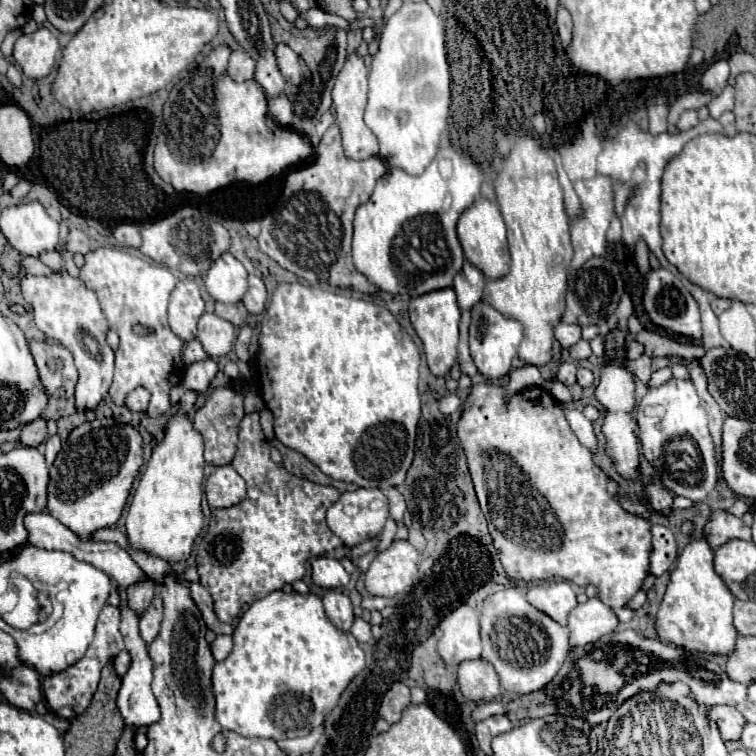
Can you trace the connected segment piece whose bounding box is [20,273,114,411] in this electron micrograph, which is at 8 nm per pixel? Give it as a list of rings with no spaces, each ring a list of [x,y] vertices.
[[[52,273],[50,277],[26,275],[20,279],[20,287],[24,299],[34,309],[34,319],[38,329],[48,339],[62,343],[74,355],[74,363],[78,369],[78,383],[74,393],[76,409],[78,411],[96,409],[106,399],[114,377],[114,351],[106,343],[108,327],[96,295],[68,273],[62,275]]]

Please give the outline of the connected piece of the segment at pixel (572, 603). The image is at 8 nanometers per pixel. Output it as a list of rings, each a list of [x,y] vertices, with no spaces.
[[[544,581],[530,587],[528,603],[552,617],[556,623],[566,625],[566,615],[576,607],[576,593],[568,581]]]

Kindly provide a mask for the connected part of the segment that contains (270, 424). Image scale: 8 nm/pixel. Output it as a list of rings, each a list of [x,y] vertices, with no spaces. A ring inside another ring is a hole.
[[[266,407],[260,411],[260,425],[262,425],[262,429],[264,429],[266,439],[272,441],[272,439],[274,439],[274,417],[272,417],[272,413],[270,413]]]

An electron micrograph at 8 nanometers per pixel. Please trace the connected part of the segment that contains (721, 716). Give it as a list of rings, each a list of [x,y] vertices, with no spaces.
[[[714,705],[710,707],[710,719],[718,725],[724,741],[740,741],[740,733],[746,725],[746,719],[738,709],[728,705]]]

